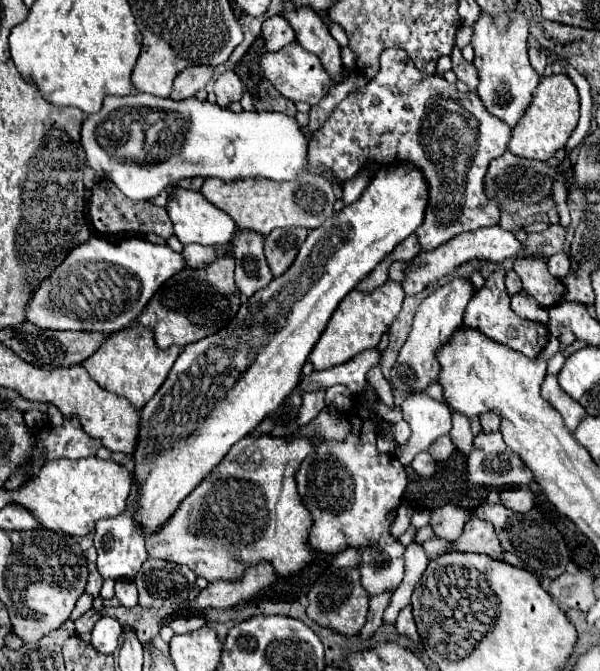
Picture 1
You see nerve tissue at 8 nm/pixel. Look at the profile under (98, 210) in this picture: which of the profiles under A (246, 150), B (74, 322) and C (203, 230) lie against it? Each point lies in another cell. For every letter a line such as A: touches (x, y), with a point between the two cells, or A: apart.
A: touches (122, 192)
B: touches (134, 234)
C: touches (170, 220)

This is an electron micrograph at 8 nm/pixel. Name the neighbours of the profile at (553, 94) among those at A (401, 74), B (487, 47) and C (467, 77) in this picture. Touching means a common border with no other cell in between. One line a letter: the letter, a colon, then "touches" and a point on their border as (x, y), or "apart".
A: touches (510, 138)
B: touches (529, 104)
C: apart

